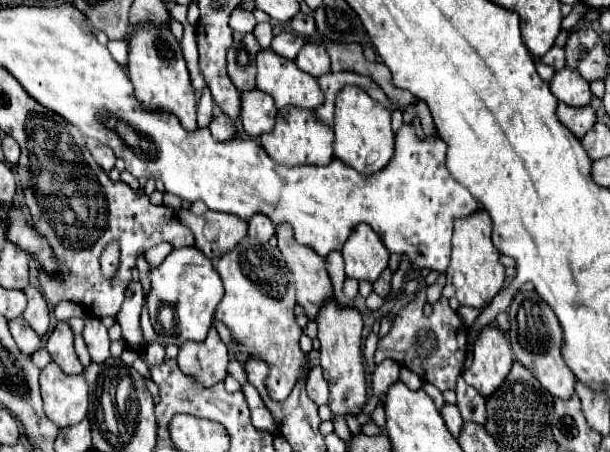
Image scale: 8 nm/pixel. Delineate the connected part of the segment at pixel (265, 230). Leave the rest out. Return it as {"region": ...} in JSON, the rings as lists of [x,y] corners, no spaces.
{"region":[[[254,215],[250,221],[248,221],[248,235],[258,239],[260,243],[268,243],[268,239],[276,233],[276,227],[274,223],[266,217],[266,215]]]}

